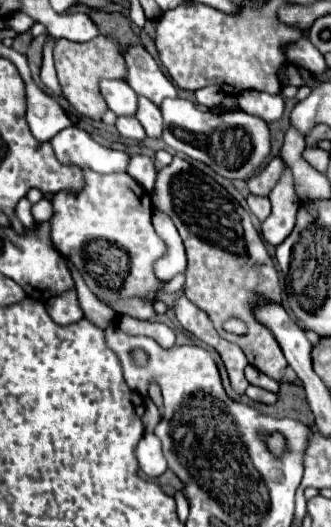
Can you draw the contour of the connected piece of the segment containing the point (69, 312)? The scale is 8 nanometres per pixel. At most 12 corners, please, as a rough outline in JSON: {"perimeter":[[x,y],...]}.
{"perimeter":[[76,290],[46,302],[50,318],[60,326],[82,320]]}

